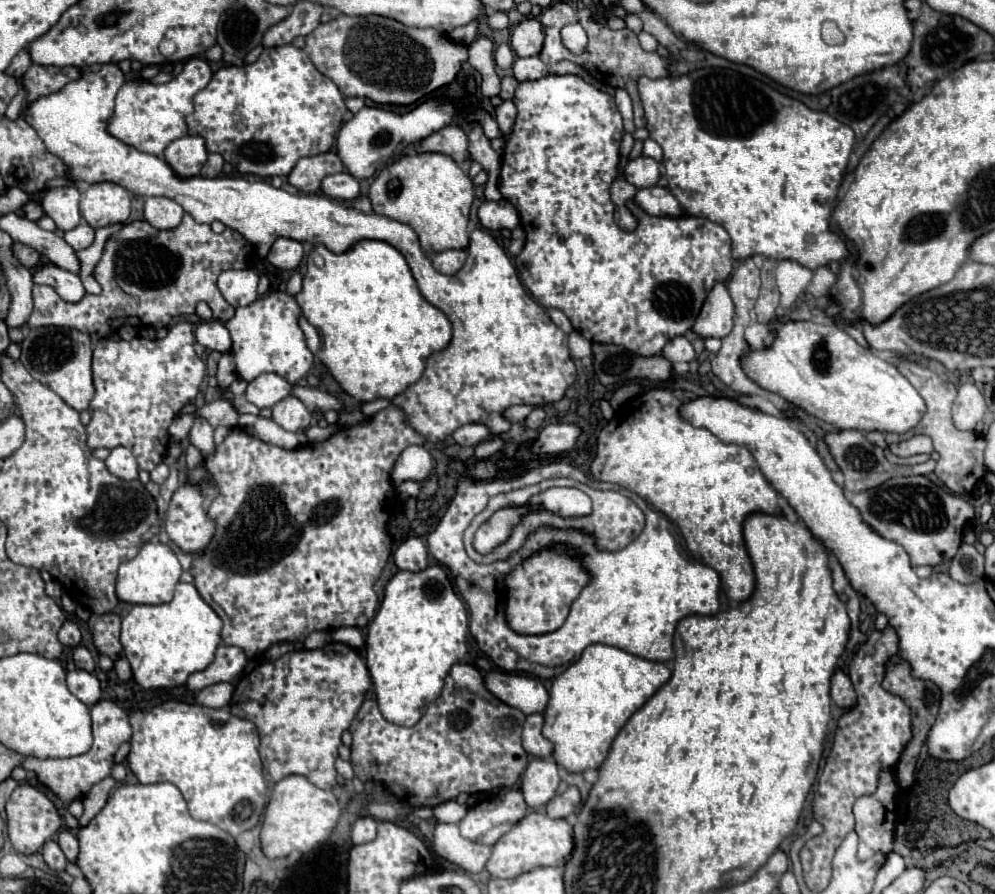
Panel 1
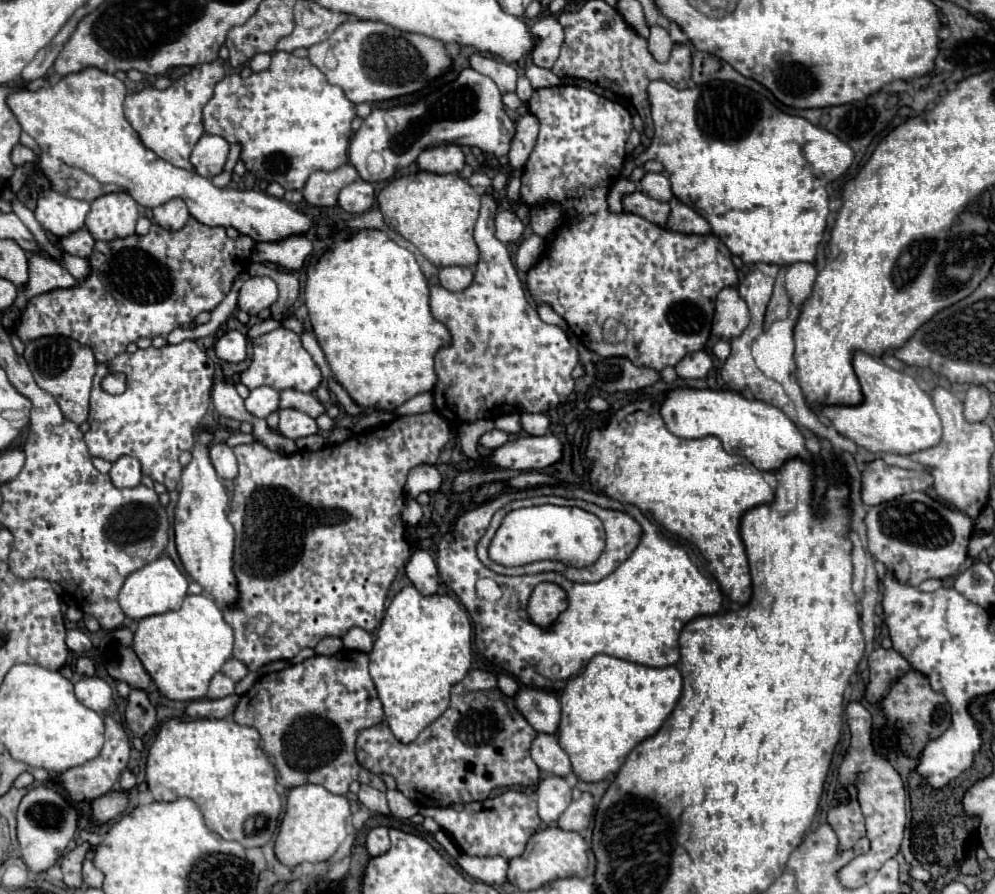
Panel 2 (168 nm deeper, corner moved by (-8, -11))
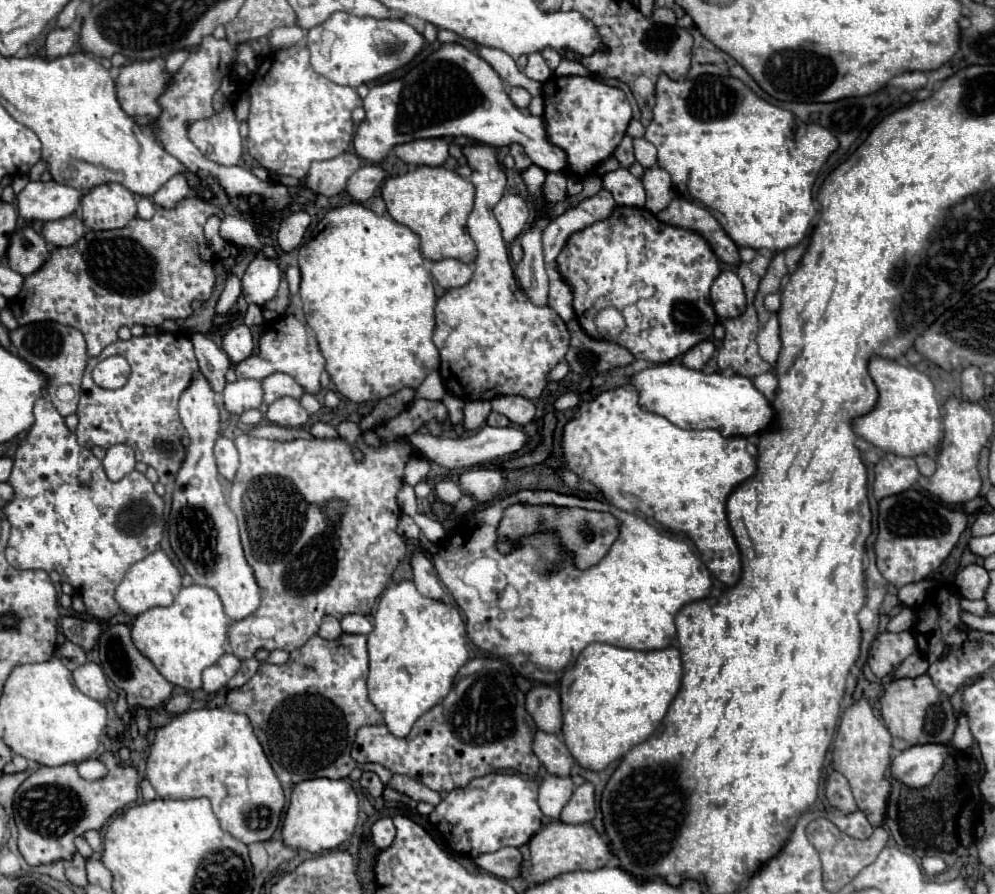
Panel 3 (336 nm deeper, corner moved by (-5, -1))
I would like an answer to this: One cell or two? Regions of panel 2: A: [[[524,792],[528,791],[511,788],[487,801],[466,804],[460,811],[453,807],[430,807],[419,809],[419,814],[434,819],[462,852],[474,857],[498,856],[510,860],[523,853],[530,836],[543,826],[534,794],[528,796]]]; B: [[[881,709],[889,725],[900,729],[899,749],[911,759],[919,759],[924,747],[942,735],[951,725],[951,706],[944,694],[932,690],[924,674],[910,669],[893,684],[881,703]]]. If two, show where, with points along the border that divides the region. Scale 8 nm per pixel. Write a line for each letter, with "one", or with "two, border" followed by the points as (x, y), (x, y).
A: one
B: one

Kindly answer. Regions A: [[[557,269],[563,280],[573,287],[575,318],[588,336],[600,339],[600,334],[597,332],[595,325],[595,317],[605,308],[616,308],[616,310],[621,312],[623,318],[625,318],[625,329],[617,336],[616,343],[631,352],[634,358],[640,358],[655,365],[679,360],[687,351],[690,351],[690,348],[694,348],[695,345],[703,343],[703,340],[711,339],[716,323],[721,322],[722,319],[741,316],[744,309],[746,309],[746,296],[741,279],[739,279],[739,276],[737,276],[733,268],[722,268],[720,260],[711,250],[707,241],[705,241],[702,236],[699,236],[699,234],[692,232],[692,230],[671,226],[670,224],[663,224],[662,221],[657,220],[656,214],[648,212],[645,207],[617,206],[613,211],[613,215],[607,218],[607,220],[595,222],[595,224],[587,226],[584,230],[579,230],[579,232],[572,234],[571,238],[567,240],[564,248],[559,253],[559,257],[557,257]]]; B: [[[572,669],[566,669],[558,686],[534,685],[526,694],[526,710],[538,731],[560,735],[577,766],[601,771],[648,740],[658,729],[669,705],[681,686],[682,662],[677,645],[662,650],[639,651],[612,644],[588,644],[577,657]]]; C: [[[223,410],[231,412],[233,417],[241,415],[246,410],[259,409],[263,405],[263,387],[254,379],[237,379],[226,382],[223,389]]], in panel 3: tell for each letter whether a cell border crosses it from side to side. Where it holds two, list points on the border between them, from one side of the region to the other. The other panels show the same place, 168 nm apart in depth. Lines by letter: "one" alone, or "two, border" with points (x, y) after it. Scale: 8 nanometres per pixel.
A: two, border (722, 268), (712, 281), (709, 289), (710, 302), (714, 312), (721, 319)
B: two, border (557, 686), (562, 718), (561, 735)
C: one

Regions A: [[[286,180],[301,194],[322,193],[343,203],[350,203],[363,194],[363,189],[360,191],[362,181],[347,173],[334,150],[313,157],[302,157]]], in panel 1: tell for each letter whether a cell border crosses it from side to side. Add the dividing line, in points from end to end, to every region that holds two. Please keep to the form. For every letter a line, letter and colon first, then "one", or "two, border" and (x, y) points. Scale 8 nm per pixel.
A: two, border (345, 170), (328, 174), (320, 183), (321, 192)

